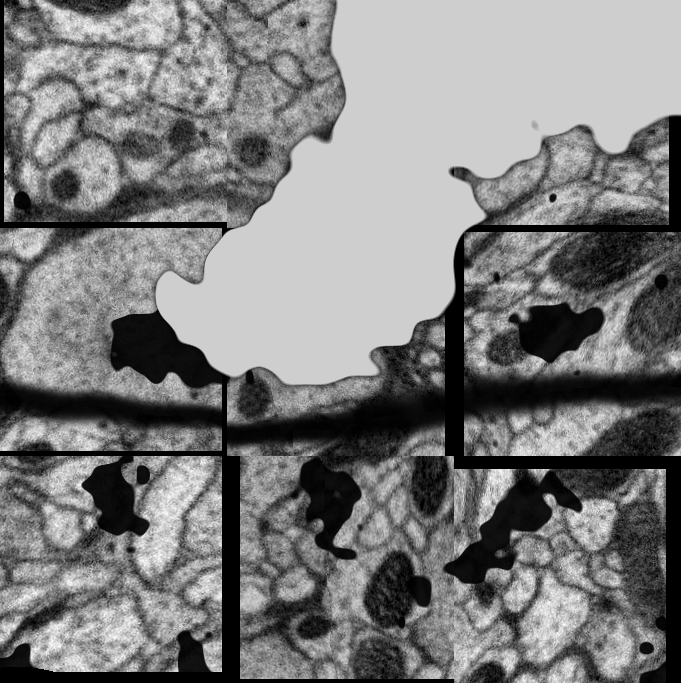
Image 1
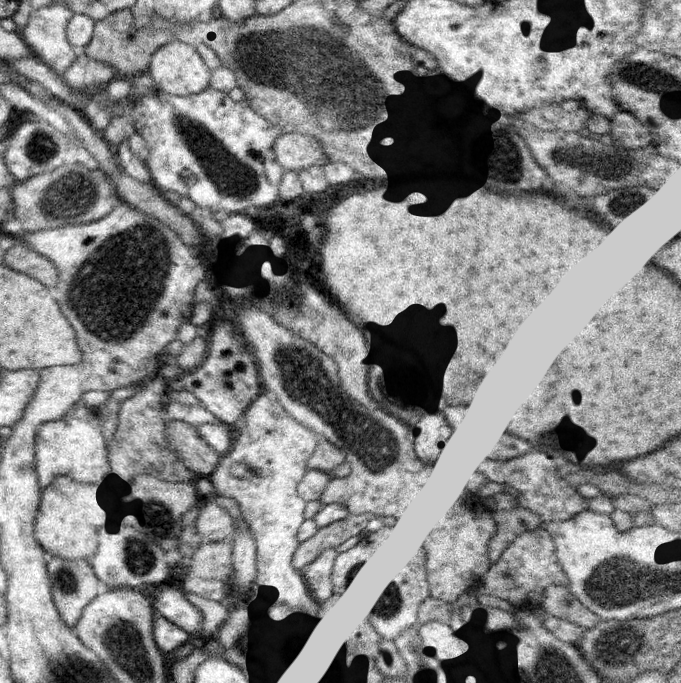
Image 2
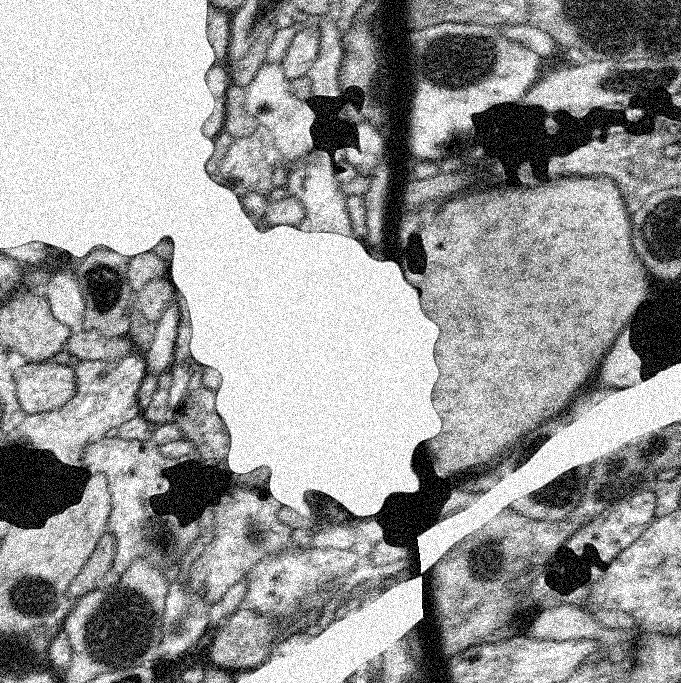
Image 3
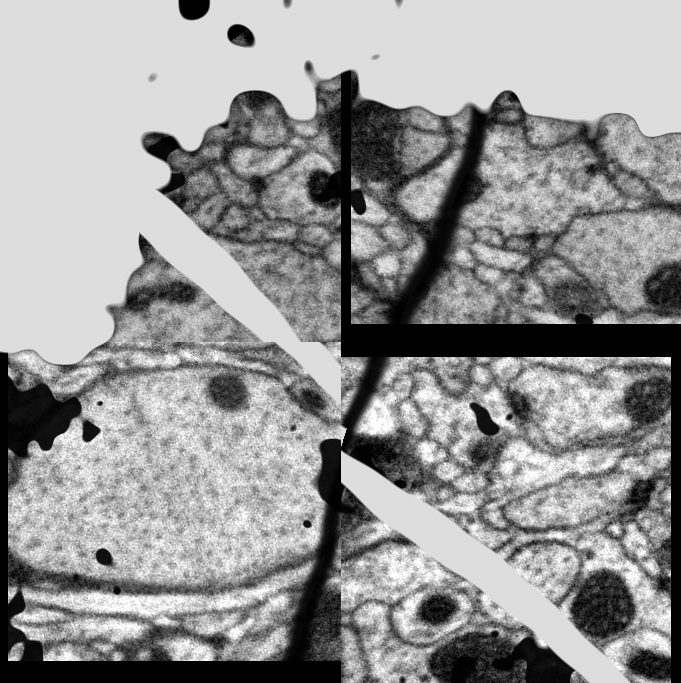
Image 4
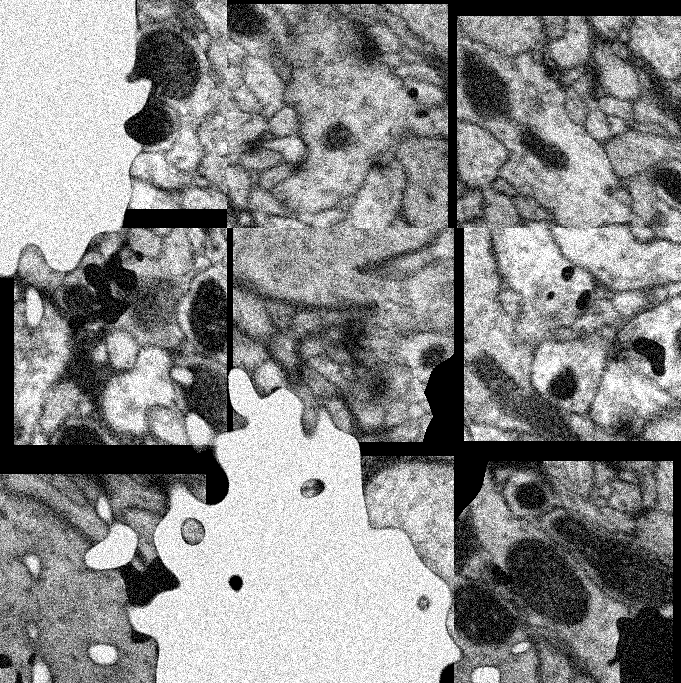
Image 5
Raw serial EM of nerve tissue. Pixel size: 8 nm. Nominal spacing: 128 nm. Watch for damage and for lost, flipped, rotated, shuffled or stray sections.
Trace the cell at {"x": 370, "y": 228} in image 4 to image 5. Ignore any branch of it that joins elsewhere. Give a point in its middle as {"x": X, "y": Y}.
{"x": 259, "y": 74}

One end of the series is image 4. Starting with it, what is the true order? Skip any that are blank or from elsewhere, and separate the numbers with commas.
4, 5, 1, 3, 2

